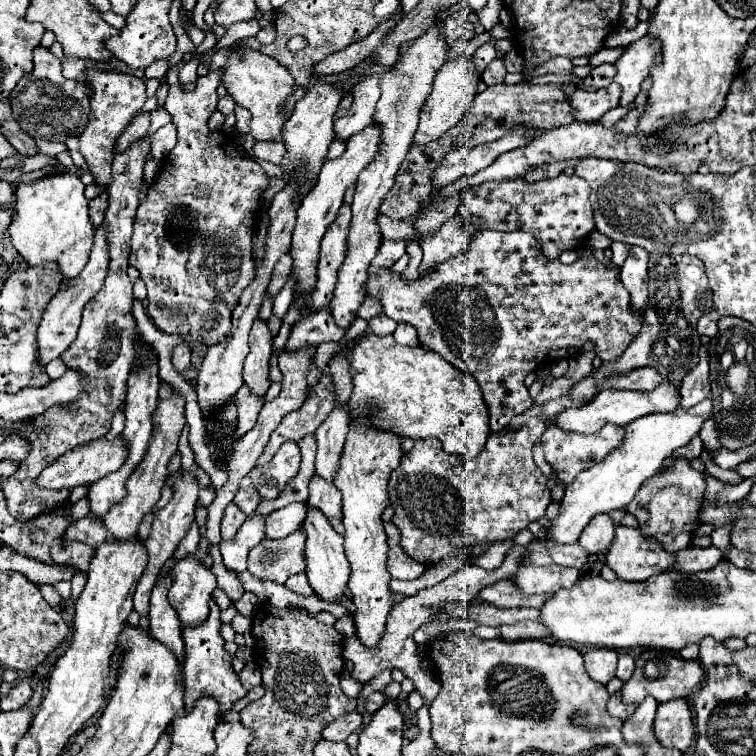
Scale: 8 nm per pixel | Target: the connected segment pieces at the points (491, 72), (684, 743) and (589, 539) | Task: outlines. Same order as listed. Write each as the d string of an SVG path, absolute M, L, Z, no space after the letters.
M502 58L494 59L481 74L481 80L487 85L502 84L506 76L504 60Z
M670 700L658 704L654 728L656 728L656 738L666 748L678 748L682 752L688 750L688 746L694 740L694 722L688 702Z
M600 514L594 516L588 522L588 526L582 530L578 544L588 554L598 554L598 552L606 552L612 540L614 540L614 522L610 520L608 514Z

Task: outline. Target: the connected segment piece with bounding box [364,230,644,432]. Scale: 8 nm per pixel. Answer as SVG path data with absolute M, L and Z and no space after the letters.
M482 230L460 256L444 260L444 264L438 264L432 272L412 282L392 268L378 268L376 274L368 276L364 292L382 304L388 318L412 324L428 350L438 352L454 368L466 370L476 378L488 406L490 430L500 432L514 416L532 406L532 398L524 386L524 378L530 372L545 368L546 361L566 357L568 348L580 350L584 342L594 342L594 350L602 360L614 360L622 356L634 336L640 334L644 318L632 312L628 290L618 274L620 270L616 266L608 268L596 258L578 258L572 264L548 260L540 252L536 238L528 232Z

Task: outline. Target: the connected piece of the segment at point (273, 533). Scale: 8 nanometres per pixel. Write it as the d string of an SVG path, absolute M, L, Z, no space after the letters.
M292 502L280 510L274 510L266 518L266 538L284 538L300 528L308 512L306 502Z

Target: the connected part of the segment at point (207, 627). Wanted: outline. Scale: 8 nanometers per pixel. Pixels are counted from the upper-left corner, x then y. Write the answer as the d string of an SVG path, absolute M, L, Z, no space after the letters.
M214 598L208 602L210 614L208 618L198 624L198 626L186 626L182 630L184 644L186 644L186 654L184 654L184 702L186 702L186 712L194 708L194 702L202 696L214 696L220 702L220 712L230 710L236 700L246 696L244 686L238 680L238 674L232 668L232 654L226 652L224 648L224 638L220 634L220 608Z

